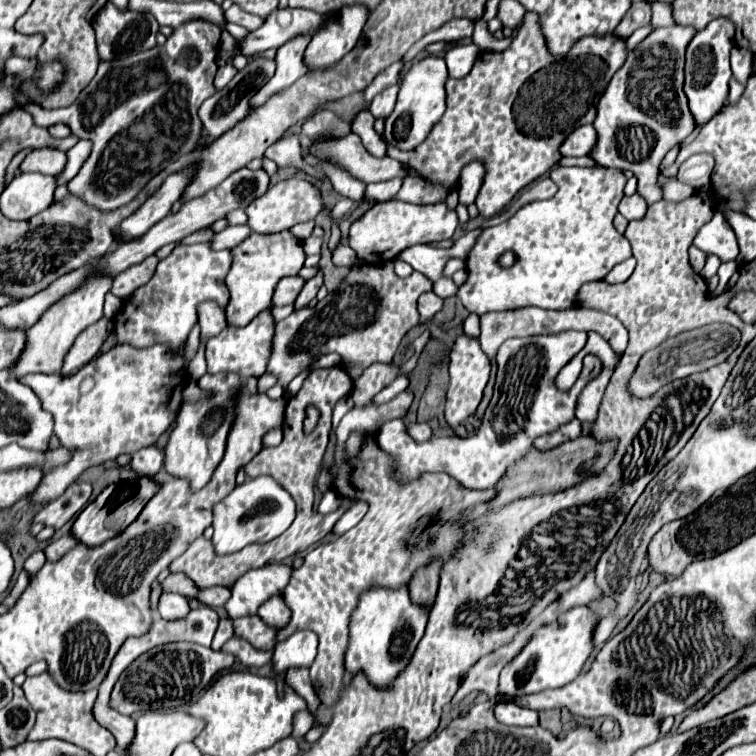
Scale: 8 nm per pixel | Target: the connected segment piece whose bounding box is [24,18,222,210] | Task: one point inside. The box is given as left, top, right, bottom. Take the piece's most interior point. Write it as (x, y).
(141, 113)

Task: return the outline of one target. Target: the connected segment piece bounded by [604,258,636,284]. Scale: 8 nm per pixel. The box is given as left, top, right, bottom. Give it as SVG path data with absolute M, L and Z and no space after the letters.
M628 258L628 260L624 260L624 262L620 262L604 280L608 282L608 284L620 284L620 282L626 282L628 278L630 278L630 268L634 268L636 266L636 260L634 258Z

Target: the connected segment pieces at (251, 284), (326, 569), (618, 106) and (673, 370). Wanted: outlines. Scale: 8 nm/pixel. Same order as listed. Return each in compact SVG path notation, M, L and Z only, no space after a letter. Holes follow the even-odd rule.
M290 230L270 236L250 234L244 242L232 248L230 254L232 254L232 266L226 276L226 286L230 290L226 320L230 326L246 326L262 310L268 310L278 280L288 274L298 274L298 270L304 266L306 260L306 254L302 250L302 240L298 240Z
M372 364L356 380L352 390L354 408L340 420L336 428L336 454L330 468L332 482L330 488L340 496L366 500L370 502L370 512L358 522L356 528L336 538L334 542L320 544L310 550L304 558L304 564L296 568L290 576L288 586L284 588L284 600L292 610L290 624L278 632L278 640L284 640L296 630L312 630L318 636L318 656L310 666L312 686L318 698L332 709L342 690L344 676L344 650L348 644L348 622L350 614L358 604L358 596L370 586L400 588L410 582L416 568L424 566L436 556L450 556L464 534L470 532L470 526L456 526L454 520L462 514L464 508L478 502L488 502L494 498L494 490L464 490L448 474L420 474L416 480L400 484L392 478L394 466L388 464L388 452L378 446L376 430L386 420L404 418L413 401L410 390L398 394L386 404L374 404L374 396L386 388L398 372L410 372L412 366L392 366L392 364ZM352 432L362 436L360 450L354 458L346 454L346 440ZM432 530L432 542L426 542L426 532Z
M674 24L668 28L652 30L634 50L630 50L636 54L636 58L628 56L628 60L608 82L604 94L600 96L600 102L596 104L594 128L598 132L598 140L596 146L592 148L590 158L604 168L632 170L634 176L638 178L638 194L644 196L648 202L662 200L662 188L658 186L658 176L666 152L694 132L694 120L688 110L688 100L682 92L684 52L692 36L694 28L690 26ZM678 98L680 98L680 114L676 110Z
M708 324L708 326L682 332L674 338L668 338L640 358L638 368L628 380L628 394L632 398L650 398L652 394L656 394L656 390L660 390L668 382L688 378L690 374L704 372L712 366L718 366L724 360L728 360L728 356L736 350L738 340L740 340L740 330L728 324Z

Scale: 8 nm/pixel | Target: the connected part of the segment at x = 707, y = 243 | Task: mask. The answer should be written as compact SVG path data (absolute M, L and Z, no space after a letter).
M718 212L712 216L712 220L708 224L704 224L700 228L698 236L694 238L694 246L708 254L716 254L722 262L736 260L736 256L738 256L736 234L726 224L722 214L718 214Z

